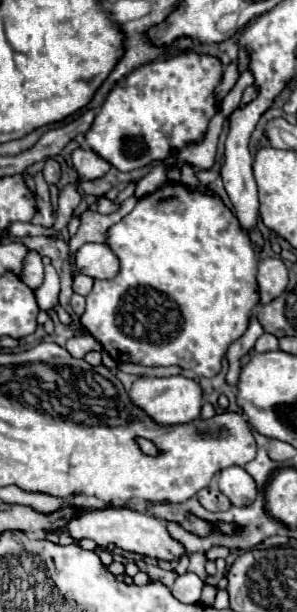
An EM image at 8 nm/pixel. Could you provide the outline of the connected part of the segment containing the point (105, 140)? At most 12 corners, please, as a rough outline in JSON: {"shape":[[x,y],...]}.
{"shape":[[185,53],[125,75],[85,143],[119,171],[199,141],[219,59]]}

